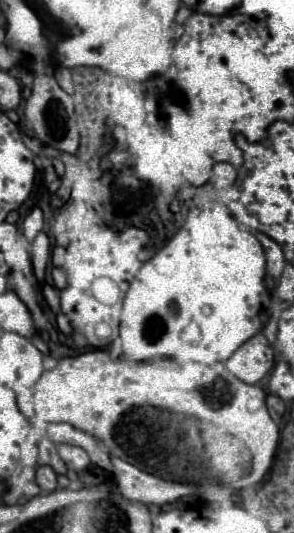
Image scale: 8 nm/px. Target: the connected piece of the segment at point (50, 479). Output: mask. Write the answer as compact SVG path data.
M42 465L42 467L38 467L38 471L36 471L36 483L40 485L40 489L42 489L44 493L50 493L50 491L54 491L54 489L58 487L54 469L52 469L52 467L48 467L48 465Z

